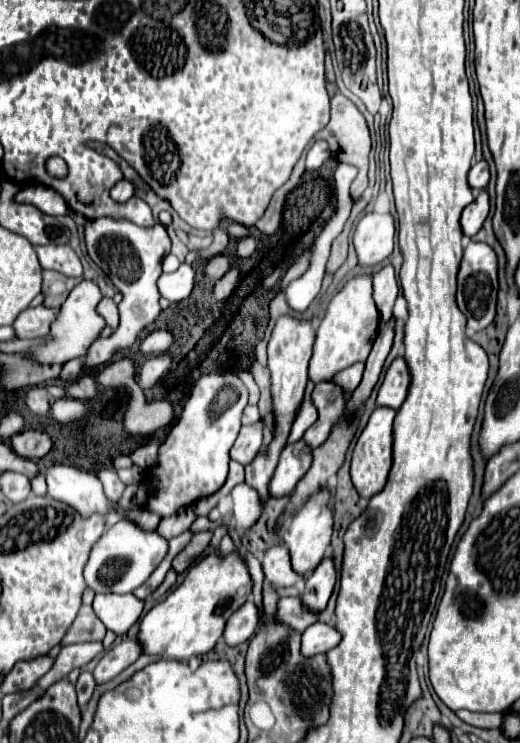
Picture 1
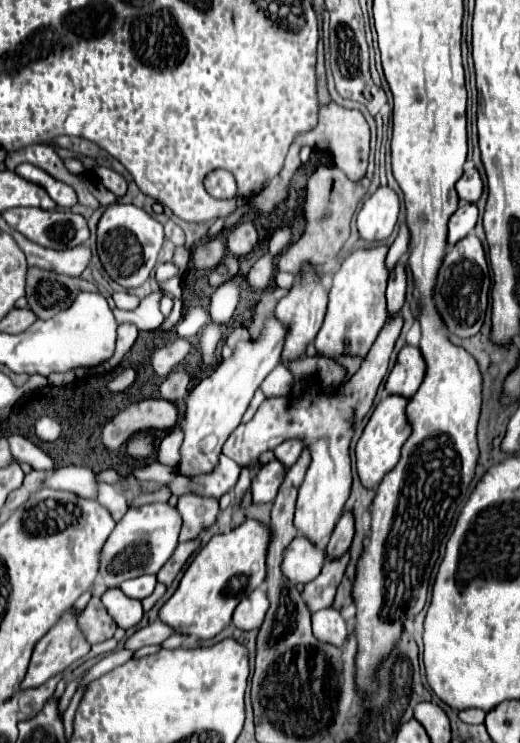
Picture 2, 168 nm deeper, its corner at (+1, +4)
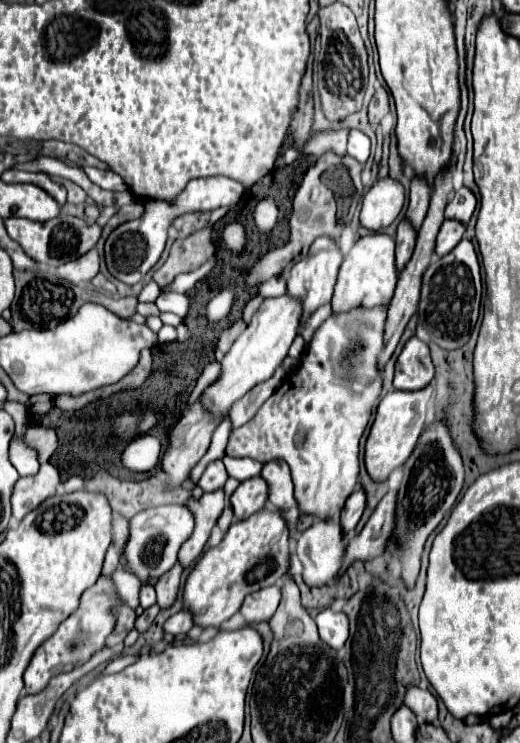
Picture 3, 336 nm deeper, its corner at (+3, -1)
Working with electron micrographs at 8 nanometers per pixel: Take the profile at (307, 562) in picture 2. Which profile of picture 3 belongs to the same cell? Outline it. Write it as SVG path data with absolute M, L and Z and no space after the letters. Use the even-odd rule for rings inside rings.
M314 522L306 528L296 544L296 556L300 558L304 572L304 584L326 586L340 570L344 558L346 536L336 522Z

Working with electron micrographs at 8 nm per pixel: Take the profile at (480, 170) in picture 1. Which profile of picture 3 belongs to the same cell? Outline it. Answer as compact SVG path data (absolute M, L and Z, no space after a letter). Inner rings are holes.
M462 186L460 190L456 190L452 202L446 206L446 218L452 218L452 220L460 220L460 222L468 222L472 212L476 208L476 196L470 188Z

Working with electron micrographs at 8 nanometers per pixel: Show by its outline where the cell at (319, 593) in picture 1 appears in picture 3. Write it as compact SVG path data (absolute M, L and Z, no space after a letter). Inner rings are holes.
M356 488L356 490L352 492L352 496L346 500L346 506L344 506L342 516L340 516L340 524L344 526L344 534L348 534L350 530L356 528L362 512L364 512L364 506L366 506L364 490L362 490L362 488Z

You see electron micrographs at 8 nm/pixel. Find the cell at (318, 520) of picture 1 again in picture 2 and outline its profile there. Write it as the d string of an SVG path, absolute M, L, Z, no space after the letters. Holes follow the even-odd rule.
M342 353L332 357L344 371L344 379L336 387L322 387L316 377L304 387L298 397L284 395L284 397L270 397L266 399L256 417L250 423L238 425L228 441L222 447L222 453L234 459L240 467L252 465L260 453L272 451L280 443L288 439L300 439L304 449L310 449L310 465L306 469L306 477L298 489L298 503L296 503L296 519L294 525L300 529L302 535L318 541L318 545L326 545L338 517L344 511L344 503L348 501L350 487L352 487L352 467L350 467L350 443L354 437L354 397L344 391L344 385L350 377L360 369L362 357Z

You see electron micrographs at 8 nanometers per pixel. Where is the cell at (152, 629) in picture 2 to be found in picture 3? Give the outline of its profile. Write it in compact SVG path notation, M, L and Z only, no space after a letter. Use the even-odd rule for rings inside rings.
M180 610L178 614L170 616L170 618L164 622L164 634L180 636L180 634L186 634L192 626L194 626L194 624L192 624L192 616L190 616L190 612Z

